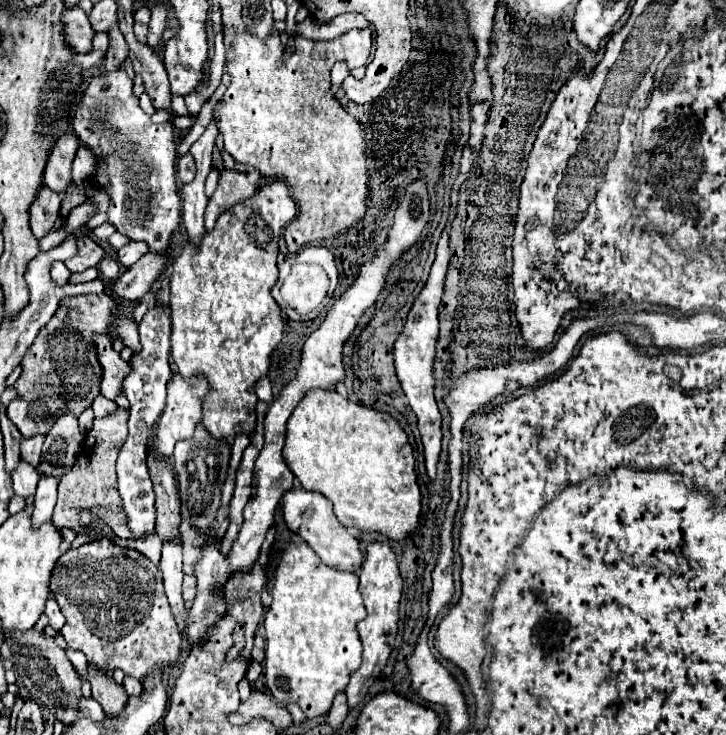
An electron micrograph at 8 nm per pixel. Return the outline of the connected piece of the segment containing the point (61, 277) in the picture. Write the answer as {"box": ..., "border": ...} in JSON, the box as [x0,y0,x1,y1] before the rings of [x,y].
{"box":[50,262,72,286],"border":[[[54,262],[50,274],[52,274],[52,282],[54,282],[56,286],[64,286],[64,284],[70,280],[70,276],[72,276],[72,272],[66,268],[64,262]]]}

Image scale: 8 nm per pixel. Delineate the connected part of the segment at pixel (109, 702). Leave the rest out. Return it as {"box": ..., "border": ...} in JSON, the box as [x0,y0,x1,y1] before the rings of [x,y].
{"box":[88,664,128,716],"border":[[[88,664],[88,670],[90,670],[90,684],[92,684],[94,700],[98,700],[100,706],[104,708],[104,712],[110,716],[114,716],[114,712],[122,712],[122,708],[126,708],[126,700],[128,700],[126,690],[122,686],[118,686],[112,680],[112,676],[98,672],[92,664]]]}

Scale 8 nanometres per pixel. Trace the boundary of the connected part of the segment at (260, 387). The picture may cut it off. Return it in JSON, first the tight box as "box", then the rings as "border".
{"box":[256,376,272,404],"border":[[[266,376],[258,380],[258,384],[256,384],[256,394],[258,394],[258,398],[264,400],[266,404],[272,402],[272,384],[270,384],[270,380],[268,380]]]}

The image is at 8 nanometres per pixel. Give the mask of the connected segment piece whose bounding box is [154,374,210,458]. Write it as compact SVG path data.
M174 374L170 378L166 408L164 408L162 416L160 416L158 428L154 432L154 446L162 456L170 458L172 452L174 452L174 444L178 440L190 440L190 436L194 436L194 428L202 422L202 402L204 402L204 396L208 392L210 392L210 386L208 386L204 376L184 380L180 374Z

